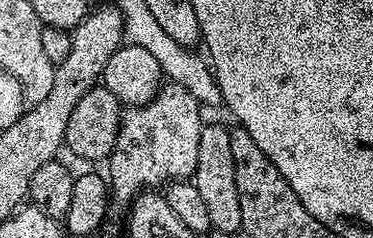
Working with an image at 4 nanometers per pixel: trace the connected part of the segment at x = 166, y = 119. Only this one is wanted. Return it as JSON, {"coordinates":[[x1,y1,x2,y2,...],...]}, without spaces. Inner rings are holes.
{"coordinates":[[176,83,162,84,155,99,122,112,117,142,113,154,107,158,107,177,111,182,114,206,132,206,137,194,150,187,192,178,199,163,199,135,203,124,201,113,203,107,195,95,191,95,187,87]]}

